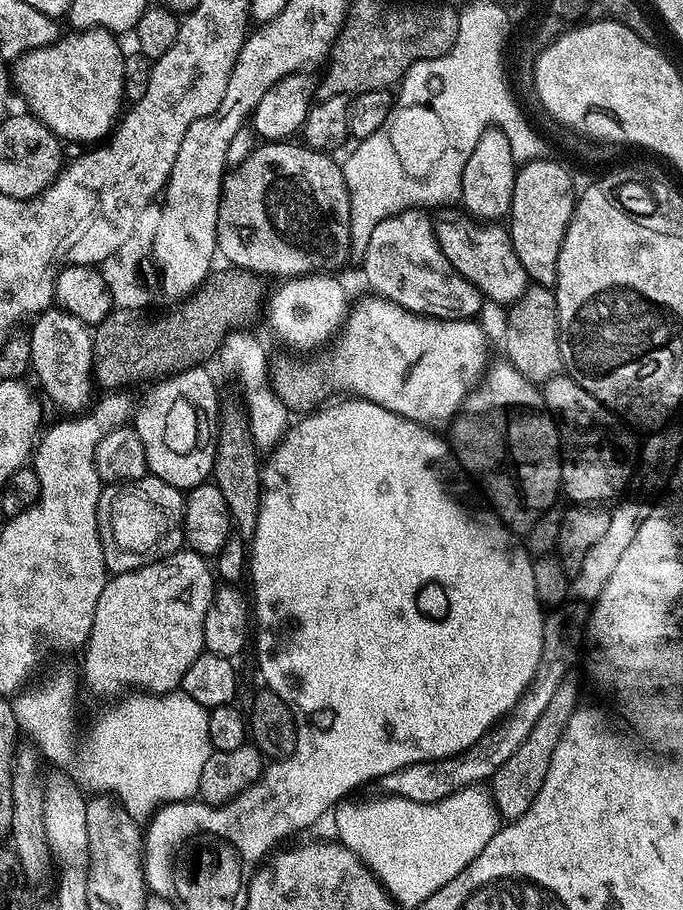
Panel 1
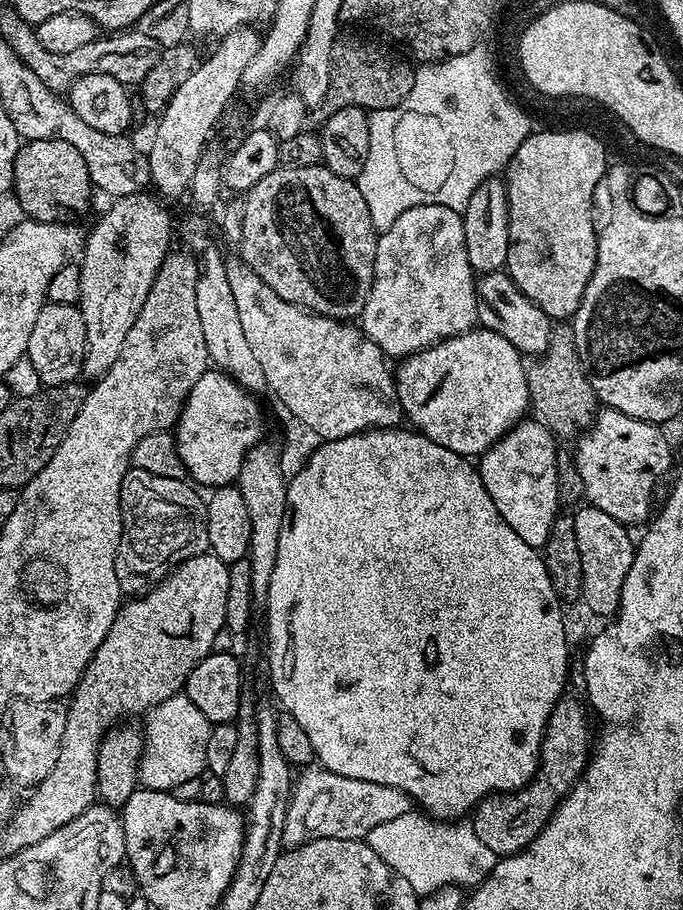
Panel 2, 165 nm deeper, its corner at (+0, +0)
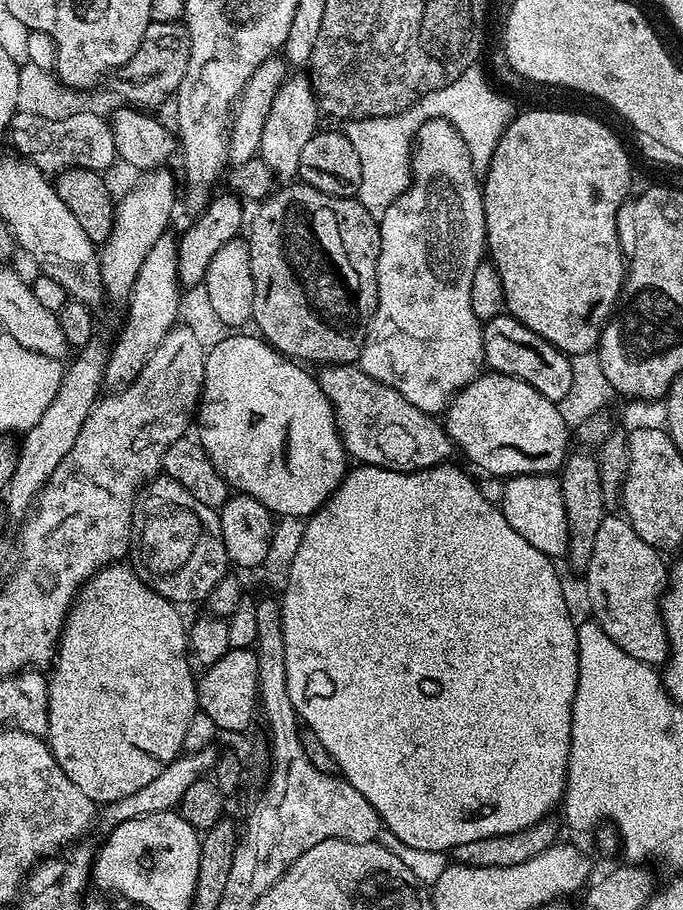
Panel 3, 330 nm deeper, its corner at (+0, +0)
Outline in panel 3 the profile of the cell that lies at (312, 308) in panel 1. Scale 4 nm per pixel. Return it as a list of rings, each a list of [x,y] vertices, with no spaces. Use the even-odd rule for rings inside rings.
[[[329,364],[318,372],[320,388],[336,410],[336,428],[353,461],[386,470],[417,472],[453,459],[454,445],[433,413],[418,410],[398,390],[370,378],[358,366]]]

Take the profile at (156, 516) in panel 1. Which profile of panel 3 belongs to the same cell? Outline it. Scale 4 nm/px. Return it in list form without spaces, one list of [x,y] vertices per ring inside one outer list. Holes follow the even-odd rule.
[[[157,475],[136,497],[136,508],[132,511],[130,564],[142,582],[177,606],[192,604],[195,600],[205,601],[230,572],[219,511],[202,506],[190,490],[169,476]]]

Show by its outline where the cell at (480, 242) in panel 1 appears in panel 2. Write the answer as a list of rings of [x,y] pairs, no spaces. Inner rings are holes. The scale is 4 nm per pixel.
[[[507,271],[485,272],[476,280],[476,318],[494,334],[502,334],[525,357],[535,358],[548,349],[553,321],[543,312],[508,275]]]

